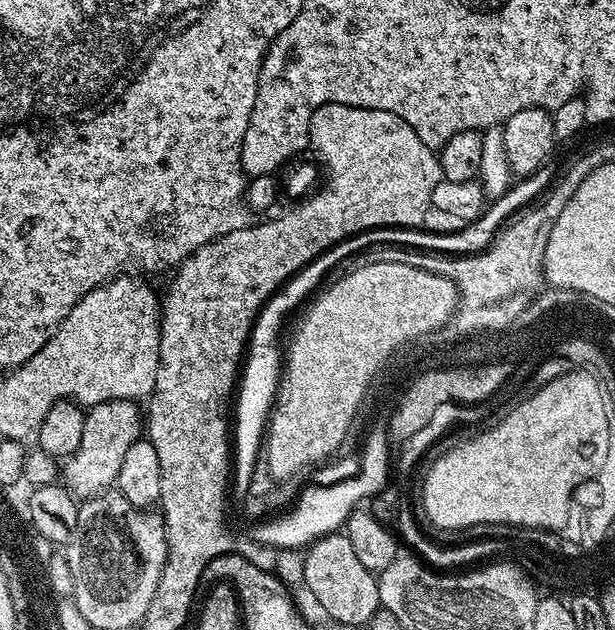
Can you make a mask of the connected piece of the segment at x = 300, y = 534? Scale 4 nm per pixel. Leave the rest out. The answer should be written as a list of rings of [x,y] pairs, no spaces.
[[[381,420],[381,422],[377,423],[375,427],[373,427],[367,434],[366,438],[365,438],[365,444],[361,450],[361,460],[359,462],[359,468],[360,468],[360,472],[359,474],[355,474],[337,484],[333,484],[331,485],[327,490],[307,490],[305,491],[297,500],[297,504],[295,506],[295,509],[291,510],[288,509],[287,511],[284,511],[283,513],[280,513],[279,515],[276,516],[271,516],[268,517],[266,520],[257,522],[253,524],[253,528],[247,532],[247,536],[250,540],[255,541],[255,543],[259,543],[263,546],[269,546],[271,548],[283,548],[283,549],[287,549],[287,550],[301,550],[304,549],[305,547],[308,547],[309,545],[313,544],[314,542],[316,542],[317,540],[319,540],[321,537],[323,536],[329,536],[329,535],[334,535],[335,533],[338,533],[345,525],[347,522],[347,518],[350,516],[350,514],[355,511],[356,507],[358,507],[359,505],[362,505],[365,501],[365,499],[367,499],[367,501],[369,499],[372,499],[376,493],[378,493],[380,491],[380,489],[382,489],[383,487],[386,487],[388,485],[387,478],[389,476],[389,464],[390,464],[390,468],[391,468],[391,461],[393,458],[393,450],[391,452],[390,448],[392,449],[392,447],[390,446],[391,441],[389,438],[389,431],[388,431],[388,423],[386,421]]]

